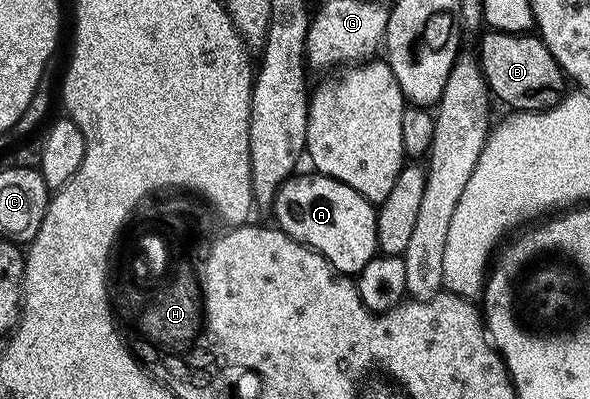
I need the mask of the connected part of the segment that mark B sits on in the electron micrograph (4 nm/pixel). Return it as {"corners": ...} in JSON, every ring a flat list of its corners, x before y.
{"corners":[[487,30,485,34,482,51,480,50,480,64,489,94,495,100,498,98,500,102,507,103,514,111,546,111,549,107,555,107,567,94,568,76,556,61,556,57,552,57,552,53,546,48,546,42,537,34,513,35,507,31,491,30]]}

